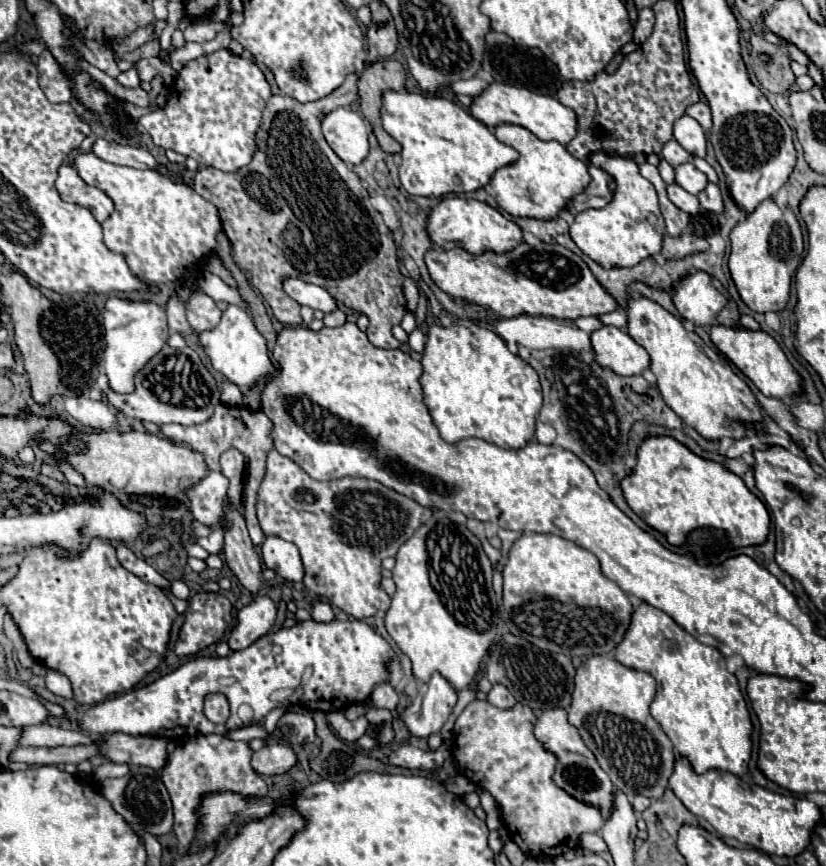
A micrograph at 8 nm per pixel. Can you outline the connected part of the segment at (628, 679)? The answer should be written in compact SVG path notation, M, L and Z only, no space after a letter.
M589 656L575 676L575 690L569 708L569 722L579 730L599 766L609 774L613 786L627 796L643 794L661 798L673 772L673 744L659 722L649 714L657 684L649 672L629 668L611 656Z

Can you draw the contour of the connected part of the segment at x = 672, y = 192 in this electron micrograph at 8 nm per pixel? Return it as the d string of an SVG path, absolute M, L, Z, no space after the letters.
M677 184L667 186L667 194L669 194L669 200L671 200L677 208L685 210L687 214L697 214L699 208L701 208L701 206L697 204L697 196L685 192L685 190L683 190L681 186L677 186Z

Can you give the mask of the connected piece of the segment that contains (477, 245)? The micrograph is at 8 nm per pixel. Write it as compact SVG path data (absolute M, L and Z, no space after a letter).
M445 196L437 206L433 206L427 216L425 230L433 244L445 250L461 246L473 254L481 254L483 250L507 252L521 242L521 228L515 222L507 220L501 212L497 212L485 202L461 196Z

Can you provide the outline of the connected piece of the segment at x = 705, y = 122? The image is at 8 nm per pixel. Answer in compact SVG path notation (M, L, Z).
M695 102L687 108L687 114L693 116L705 130L711 128L711 112L709 112L709 106L705 102Z

